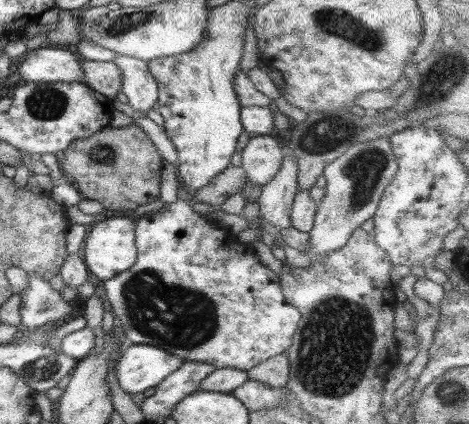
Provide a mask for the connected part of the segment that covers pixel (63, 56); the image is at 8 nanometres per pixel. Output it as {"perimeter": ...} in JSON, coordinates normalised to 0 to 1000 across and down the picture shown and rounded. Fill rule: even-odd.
{"perimeter":[[[81,113],[51,130],[34,172],[43,193],[181,196],[162,125],[130,113]]]}

